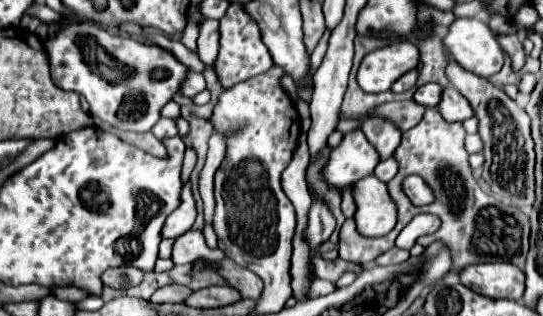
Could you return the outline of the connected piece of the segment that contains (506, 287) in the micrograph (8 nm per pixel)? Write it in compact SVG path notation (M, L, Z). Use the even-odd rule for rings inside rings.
M476 264L460 272L460 280L470 290L488 298L520 300L524 294L524 272L512 264Z

